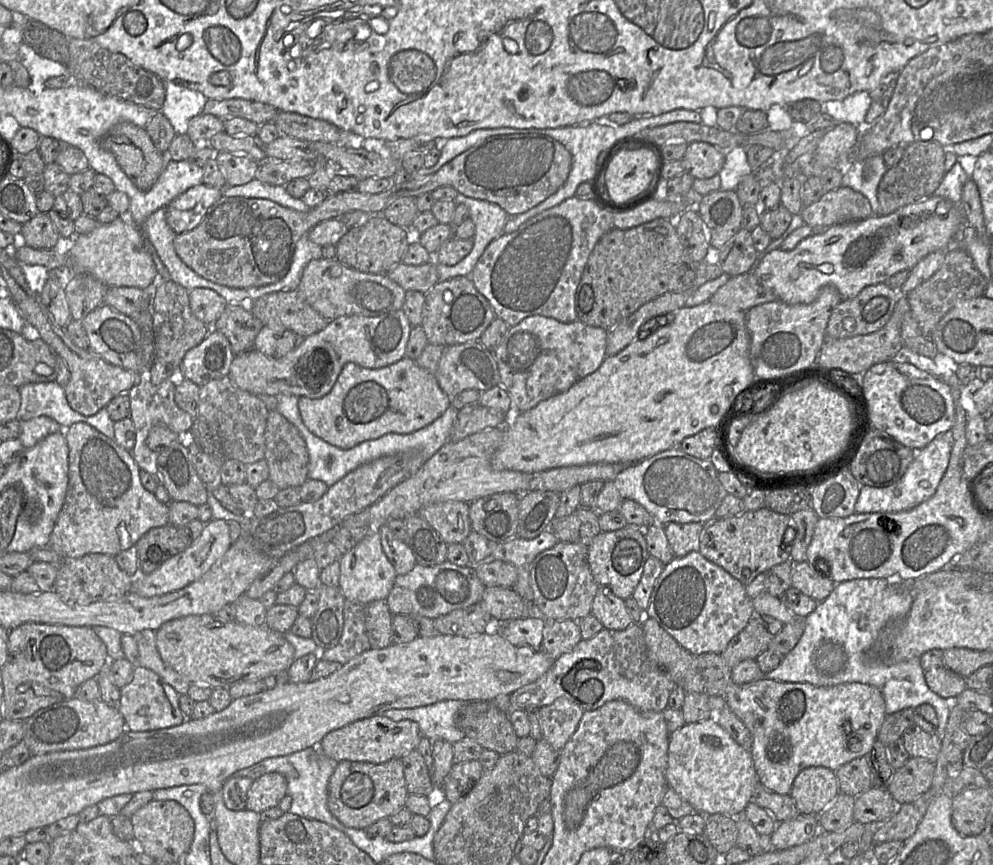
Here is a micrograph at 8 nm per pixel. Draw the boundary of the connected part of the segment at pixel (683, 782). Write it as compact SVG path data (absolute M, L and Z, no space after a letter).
M714 718L686 723L671 732L666 780L669 788L703 815L743 814L760 784L750 751L739 745Z

